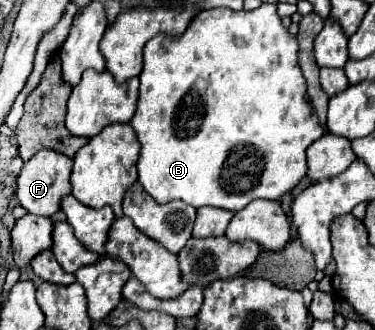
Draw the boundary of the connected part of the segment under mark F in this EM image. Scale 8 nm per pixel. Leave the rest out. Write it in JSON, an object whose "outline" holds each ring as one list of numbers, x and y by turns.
{"outline":[[42,149,32,157,28,163,24,163,22,173,18,177,18,189,16,197,20,205,38,217,50,217,60,209,60,199,70,193,70,171,72,171,72,159,64,157,62,153]]}

